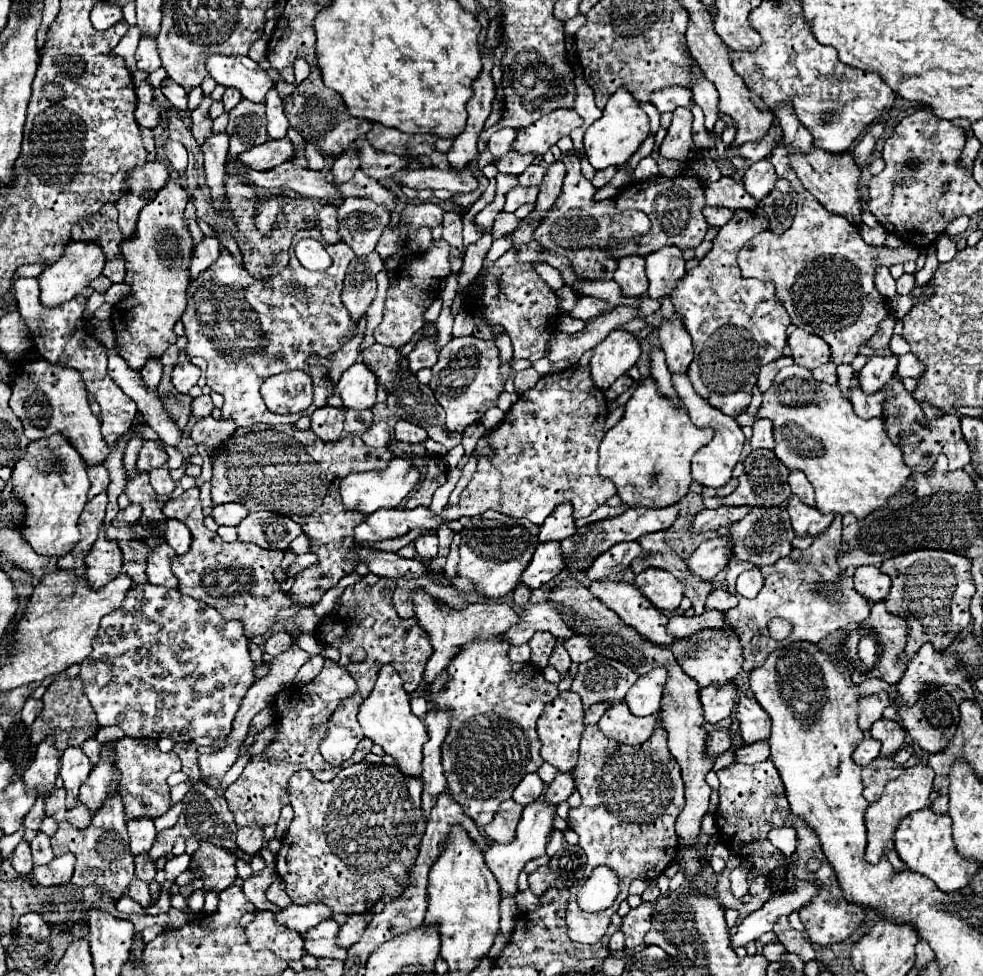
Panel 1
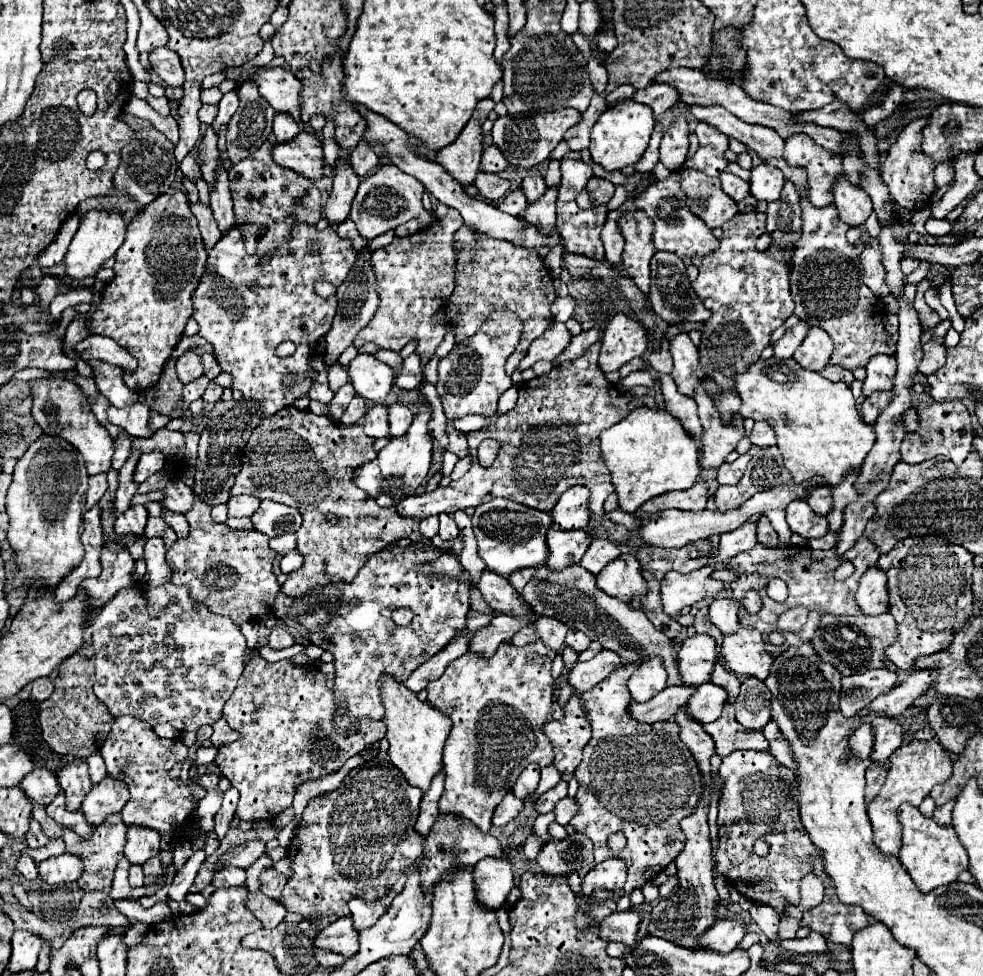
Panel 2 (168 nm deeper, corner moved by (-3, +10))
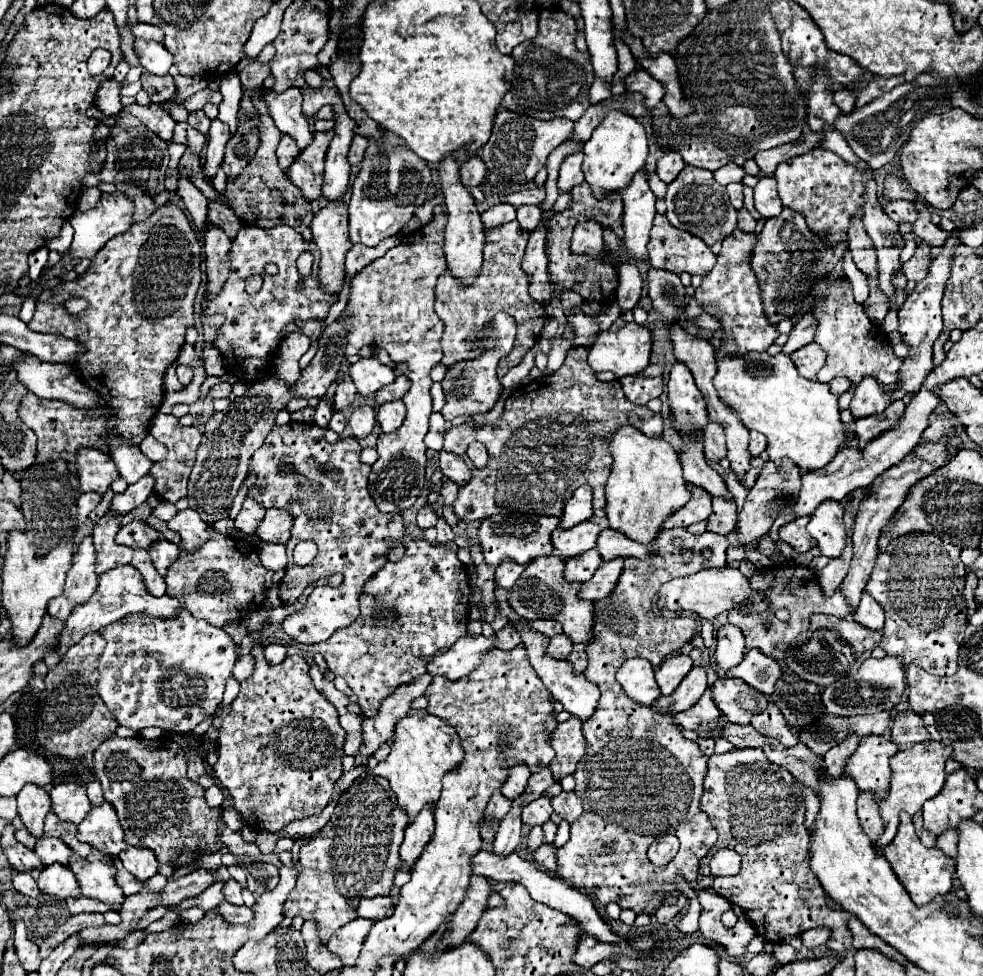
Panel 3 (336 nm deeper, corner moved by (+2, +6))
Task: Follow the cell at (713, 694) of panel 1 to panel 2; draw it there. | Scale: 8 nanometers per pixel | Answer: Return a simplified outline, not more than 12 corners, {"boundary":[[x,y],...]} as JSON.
{"boundary":[[715,683],[695,687],[687,711],[699,723],[721,717],[727,691]]}

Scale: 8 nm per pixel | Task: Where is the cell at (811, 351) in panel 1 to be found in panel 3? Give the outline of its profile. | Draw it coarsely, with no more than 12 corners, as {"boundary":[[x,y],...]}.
{"boundary":[[818,343],[794,351],[790,359],[802,377],[816,379],[826,361]]}

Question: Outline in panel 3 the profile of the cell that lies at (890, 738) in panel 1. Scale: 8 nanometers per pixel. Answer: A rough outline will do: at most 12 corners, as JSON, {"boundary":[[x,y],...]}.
{"boundary":[[866,735],[842,775],[876,801],[888,795],[888,761],[898,747]]}

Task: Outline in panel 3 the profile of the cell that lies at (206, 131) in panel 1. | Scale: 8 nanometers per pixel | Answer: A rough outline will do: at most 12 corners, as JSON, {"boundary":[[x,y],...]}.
{"boundary":[[210,203],[208,219],[230,239],[242,221],[222,203]]}

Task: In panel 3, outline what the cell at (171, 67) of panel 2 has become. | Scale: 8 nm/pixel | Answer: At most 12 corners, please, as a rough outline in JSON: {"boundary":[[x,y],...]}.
{"boundary":[[136,39],[142,67],[166,75],[174,59],[162,43]]}

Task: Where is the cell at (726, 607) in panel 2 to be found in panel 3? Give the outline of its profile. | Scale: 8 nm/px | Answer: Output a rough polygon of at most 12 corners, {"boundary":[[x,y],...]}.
{"boundary":[[726,623],[716,635],[716,665],[726,671],[744,659],[744,635]]}

